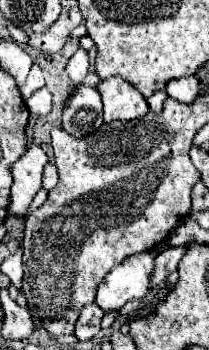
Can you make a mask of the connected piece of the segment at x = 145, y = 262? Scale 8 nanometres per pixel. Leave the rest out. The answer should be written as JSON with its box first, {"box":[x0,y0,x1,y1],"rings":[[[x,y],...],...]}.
{"box":[95,250,155,312],"rings":[[[155,250],[141,252],[117,264],[97,286],[95,304],[103,312],[117,312],[129,300],[145,298],[149,294],[149,276],[153,272],[155,256]]]}

